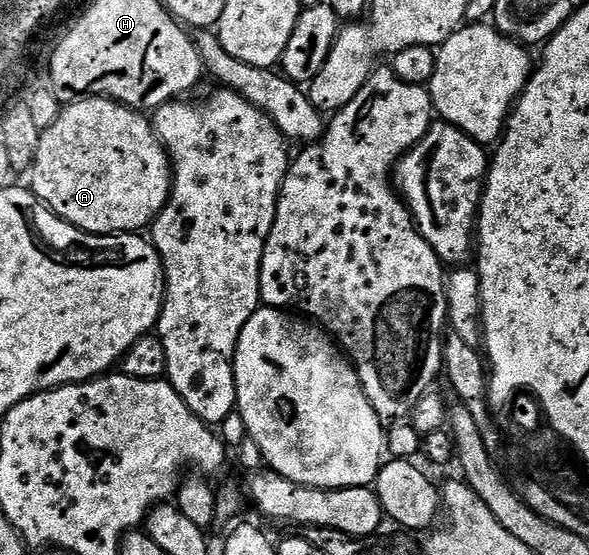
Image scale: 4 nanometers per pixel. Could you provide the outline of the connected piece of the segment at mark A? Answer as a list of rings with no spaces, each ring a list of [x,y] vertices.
[[[81,97],[65,104],[58,119],[41,132],[31,177],[30,188],[47,209],[53,209],[62,220],[82,231],[111,237],[118,233],[140,233],[151,226],[172,193],[174,170],[151,120],[143,112],[121,105],[111,97]]]

